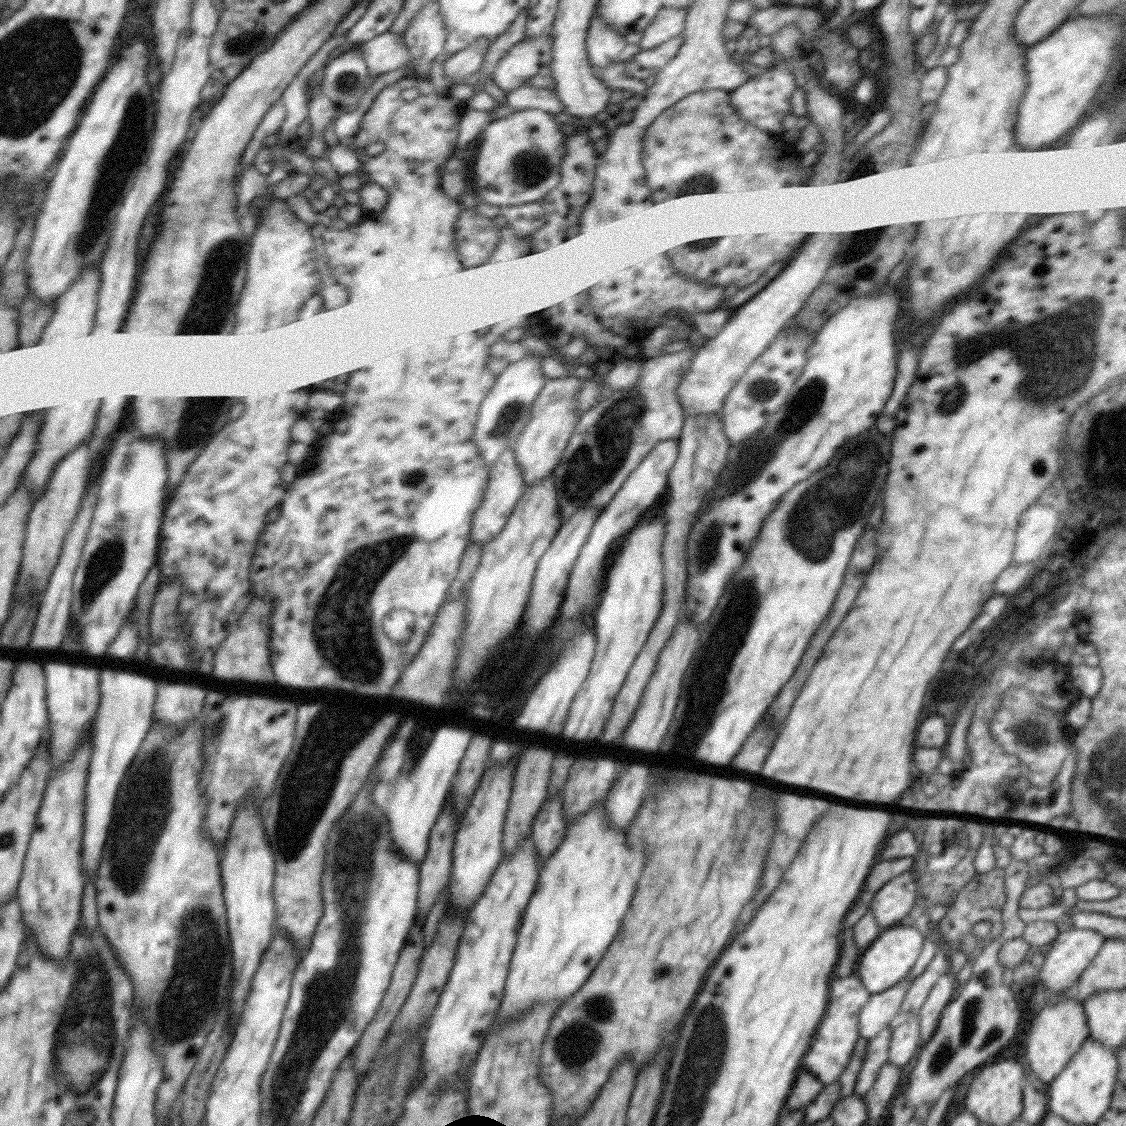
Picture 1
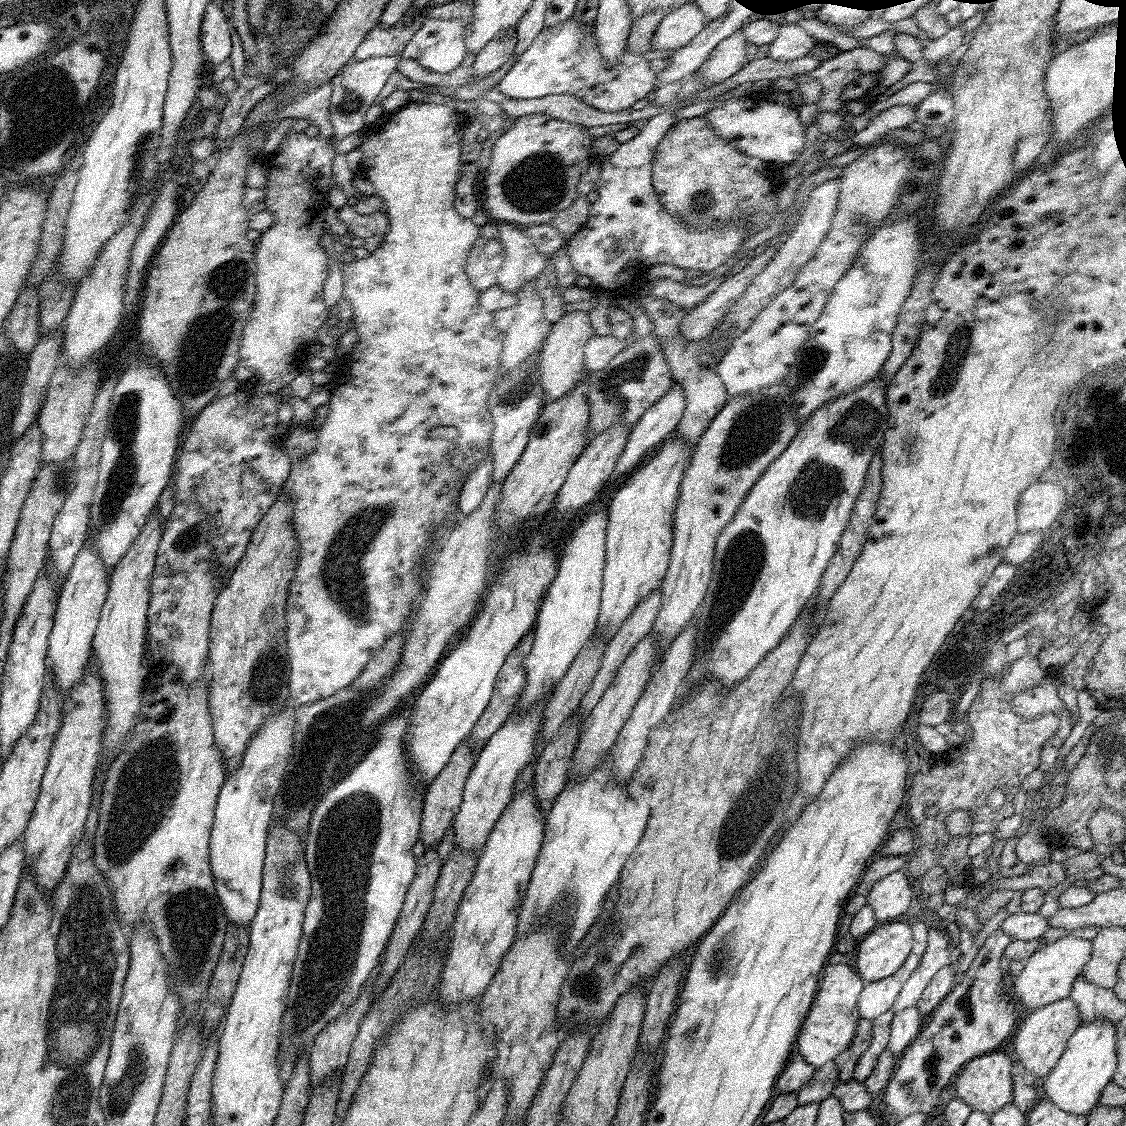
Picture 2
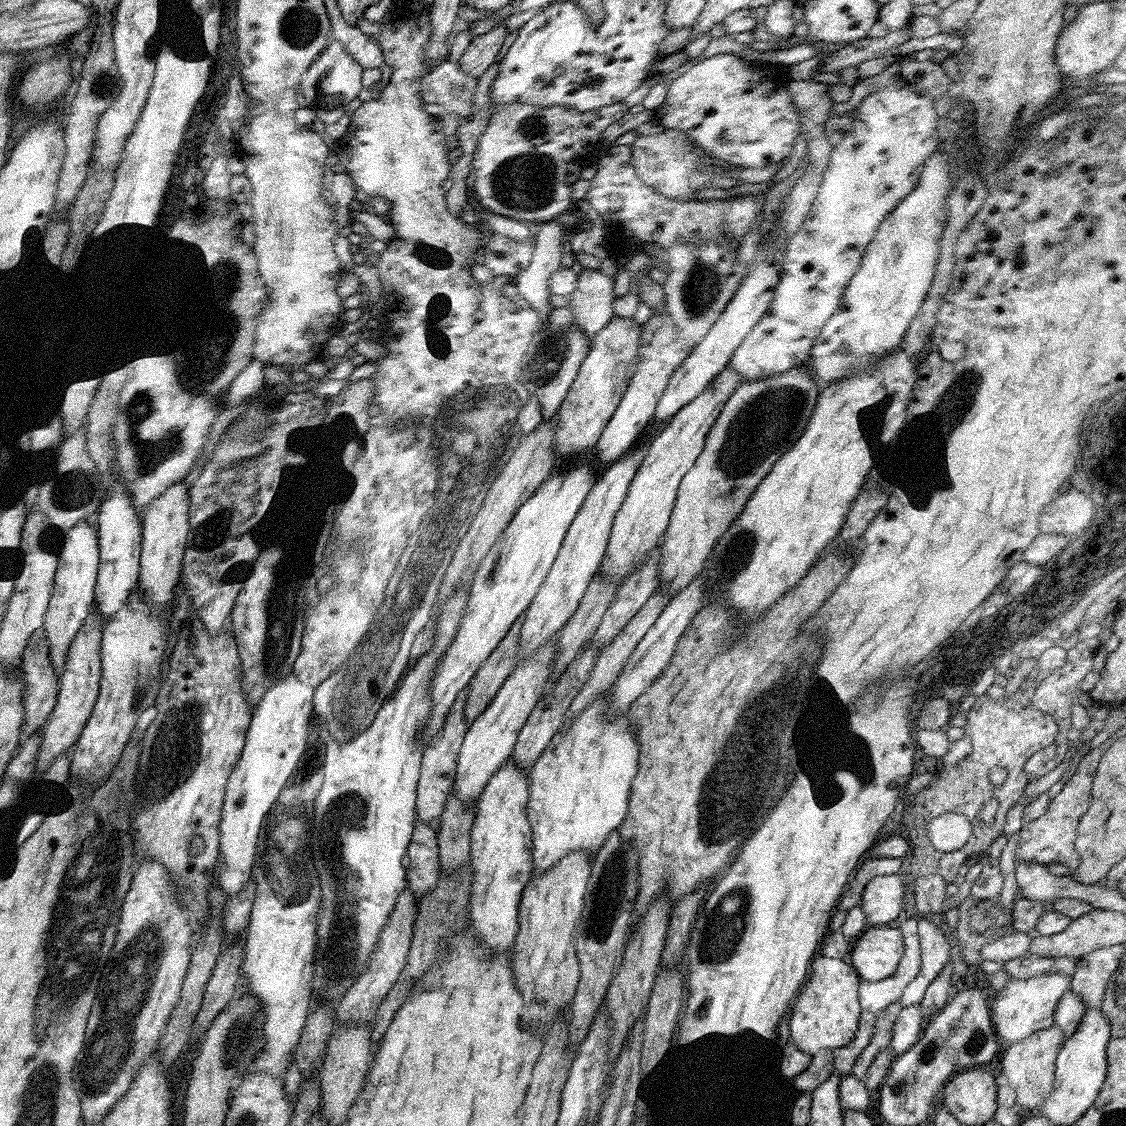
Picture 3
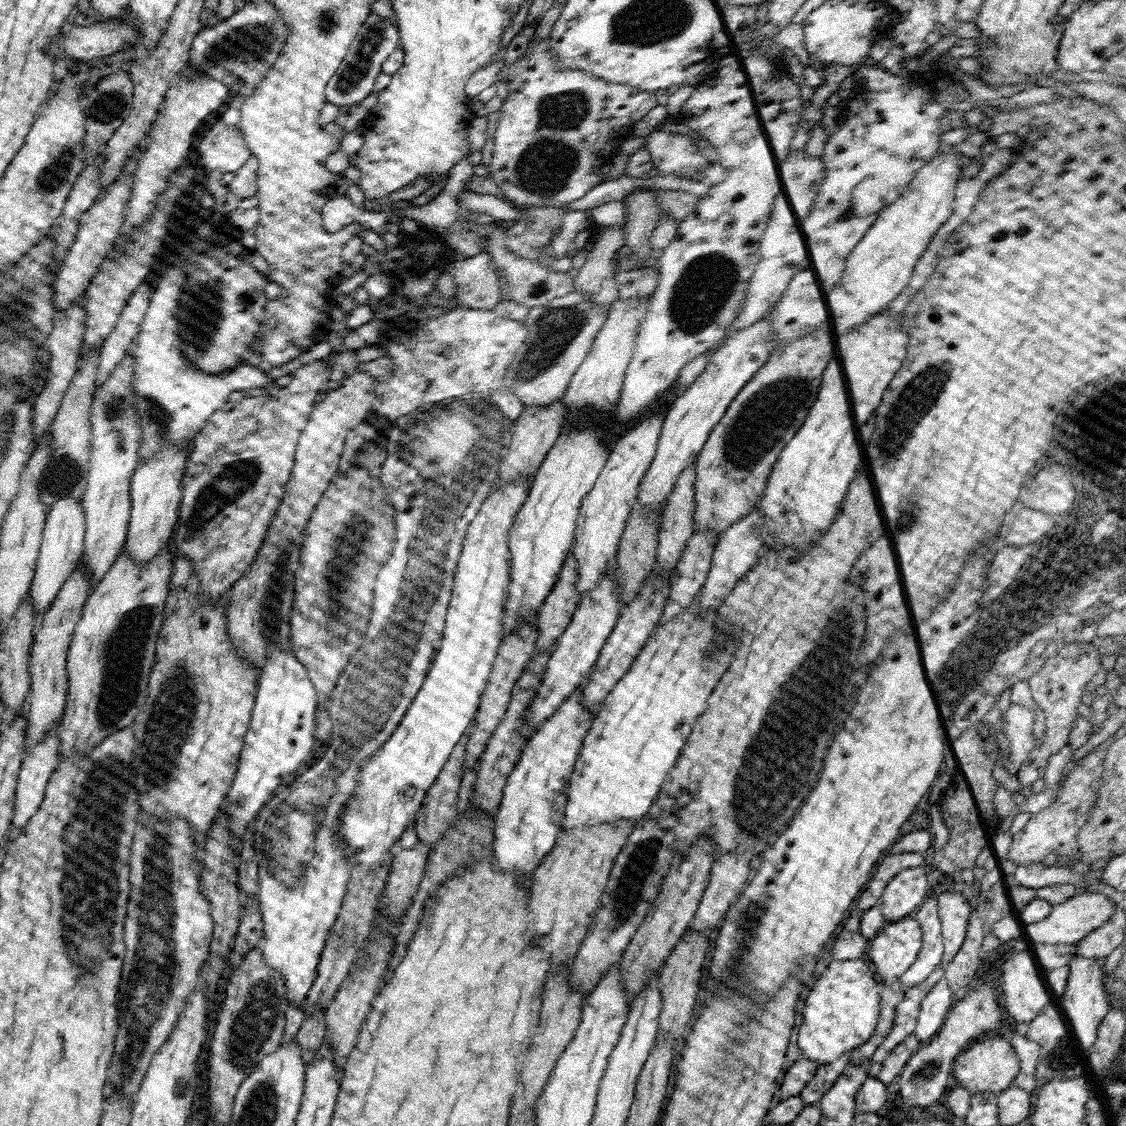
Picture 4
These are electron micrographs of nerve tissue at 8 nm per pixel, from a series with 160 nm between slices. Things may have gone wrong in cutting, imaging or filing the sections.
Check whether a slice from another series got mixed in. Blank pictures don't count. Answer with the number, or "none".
none

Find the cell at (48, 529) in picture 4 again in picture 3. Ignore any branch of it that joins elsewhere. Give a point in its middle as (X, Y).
(75, 595)

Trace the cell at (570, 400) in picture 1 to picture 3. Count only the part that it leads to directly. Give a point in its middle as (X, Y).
(592, 305)

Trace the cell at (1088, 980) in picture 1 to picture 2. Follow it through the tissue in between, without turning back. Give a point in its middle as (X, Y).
(1109, 946)

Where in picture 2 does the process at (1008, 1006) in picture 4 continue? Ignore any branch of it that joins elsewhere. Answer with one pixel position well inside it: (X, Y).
(1049, 975)

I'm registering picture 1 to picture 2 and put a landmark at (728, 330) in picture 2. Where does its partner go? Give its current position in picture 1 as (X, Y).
(731, 356)

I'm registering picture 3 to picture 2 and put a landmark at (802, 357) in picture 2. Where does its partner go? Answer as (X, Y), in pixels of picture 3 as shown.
(809, 361)

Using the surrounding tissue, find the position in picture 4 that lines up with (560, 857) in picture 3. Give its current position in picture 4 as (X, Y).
(580, 855)

